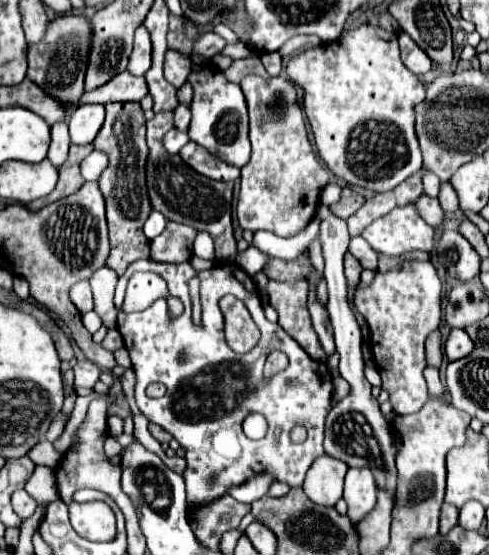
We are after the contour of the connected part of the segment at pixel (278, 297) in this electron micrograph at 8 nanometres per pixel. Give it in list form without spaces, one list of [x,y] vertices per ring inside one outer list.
[[[270,280],[268,288],[264,290],[264,296],[268,296],[270,306],[278,312],[278,324],[296,338],[296,342],[314,358],[320,362],[326,362],[326,352],[318,340],[318,334],[314,332],[310,312],[308,312],[308,282],[296,282],[294,286],[284,282]]]

